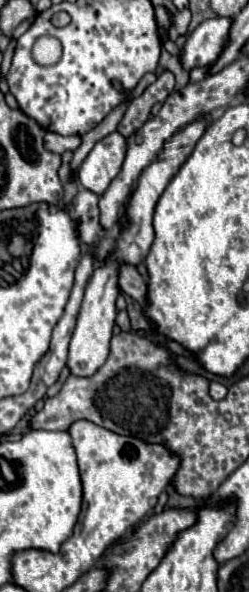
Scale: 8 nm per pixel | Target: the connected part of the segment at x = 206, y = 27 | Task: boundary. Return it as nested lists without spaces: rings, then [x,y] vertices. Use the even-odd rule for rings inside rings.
[[[213,18],[201,22],[189,36],[185,46],[181,48],[179,60],[183,70],[193,70],[193,68],[205,68],[213,64],[229,36],[229,18]]]

